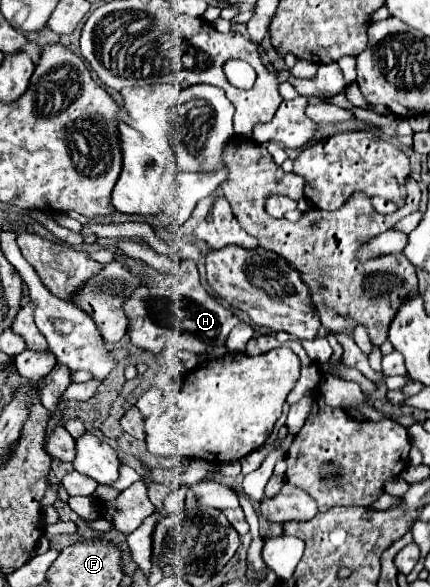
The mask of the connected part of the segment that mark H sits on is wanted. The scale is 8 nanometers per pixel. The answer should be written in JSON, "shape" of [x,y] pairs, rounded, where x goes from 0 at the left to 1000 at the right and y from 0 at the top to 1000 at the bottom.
{"shape":[[[286,438],[286,445],[328,479],[309,503],[286,516],[286,533],[300,547],[300,578],[314,591],[351,601],[374,601],[388,591],[440,595],[449,601],[486,598],[491,608],[528,601],[523,578],[556,543],[467,489],[458,455],[444,441],[416,441],[421,458],[402,465],[365,465],[365,458],[351,458],[342,448],[309,438]]]}

